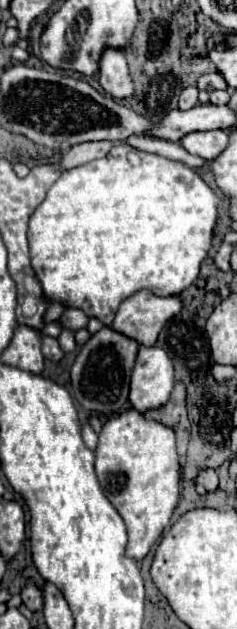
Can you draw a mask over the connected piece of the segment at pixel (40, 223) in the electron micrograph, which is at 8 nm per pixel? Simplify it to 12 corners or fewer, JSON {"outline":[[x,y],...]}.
{"outline":[[117,144],[31,214],[49,300],[105,326],[181,294],[219,196]]}

